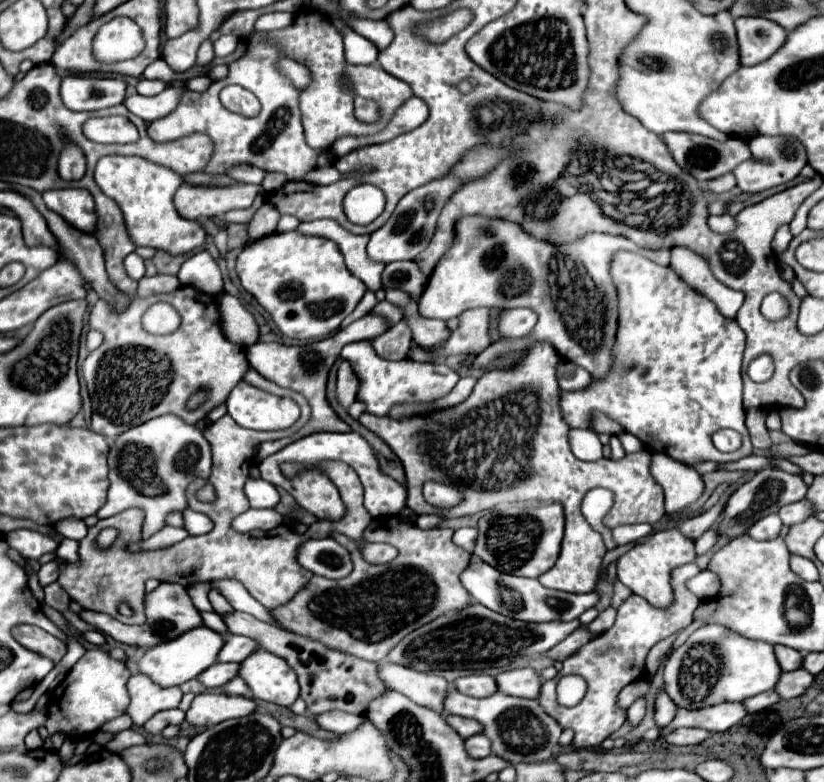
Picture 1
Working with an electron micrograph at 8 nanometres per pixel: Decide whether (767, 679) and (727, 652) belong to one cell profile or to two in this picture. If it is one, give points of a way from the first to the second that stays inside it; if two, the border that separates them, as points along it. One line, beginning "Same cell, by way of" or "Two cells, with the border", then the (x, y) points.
Same cell, by way of (749, 661)

